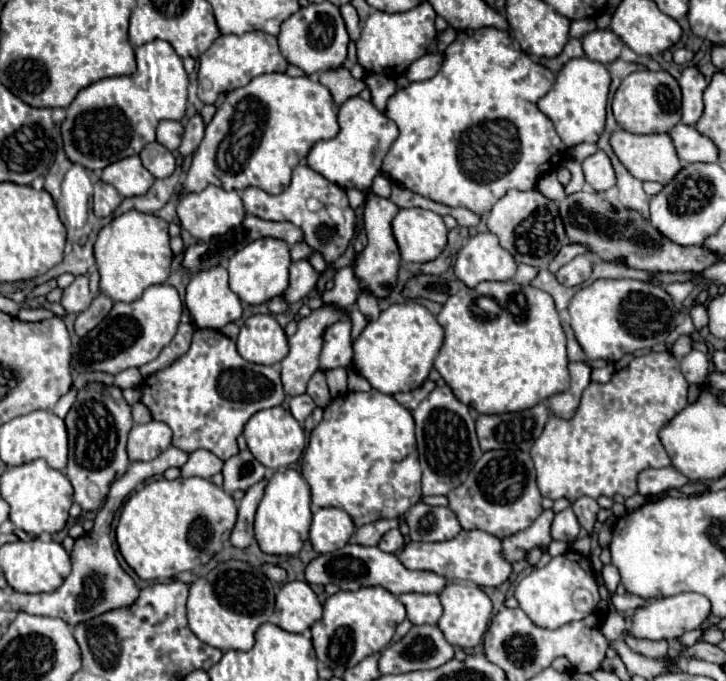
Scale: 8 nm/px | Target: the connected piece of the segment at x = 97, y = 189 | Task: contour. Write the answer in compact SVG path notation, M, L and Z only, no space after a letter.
M107 182L93 184L93 214L95 216L109 216L121 204L119 192Z

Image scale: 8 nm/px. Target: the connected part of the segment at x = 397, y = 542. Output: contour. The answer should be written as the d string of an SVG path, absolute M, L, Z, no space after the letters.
M389 530L389 532L381 538L379 548L381 548L383 552L391 552L391 554L403 550L403 536L401 536L401 532L399 532L399 530Z

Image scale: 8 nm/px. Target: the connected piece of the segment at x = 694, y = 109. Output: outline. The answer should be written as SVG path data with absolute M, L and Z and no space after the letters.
M687 66L681 72L679 86L683 92L683 122L689 126L695 124L701 116L701 108L703 108L701 92L705 90L705 84L707 78L695 66Z

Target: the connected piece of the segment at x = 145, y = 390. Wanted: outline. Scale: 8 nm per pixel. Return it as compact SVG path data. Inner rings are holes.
M195 330L189 350L173 360L169 366L153 372L139 384L141 402L149 408L153 420L165 422L173 430L173 446L181 448L183 452L191 454L199 448L213 452L223 462L229 460L239 452L237 448L237 436L243 432L245 422L259 410L279 406L285 398L281 378L279 378L279 366L259 366L251 364L245 358L239 356L235 342L227 336L223 336L219 330Z

